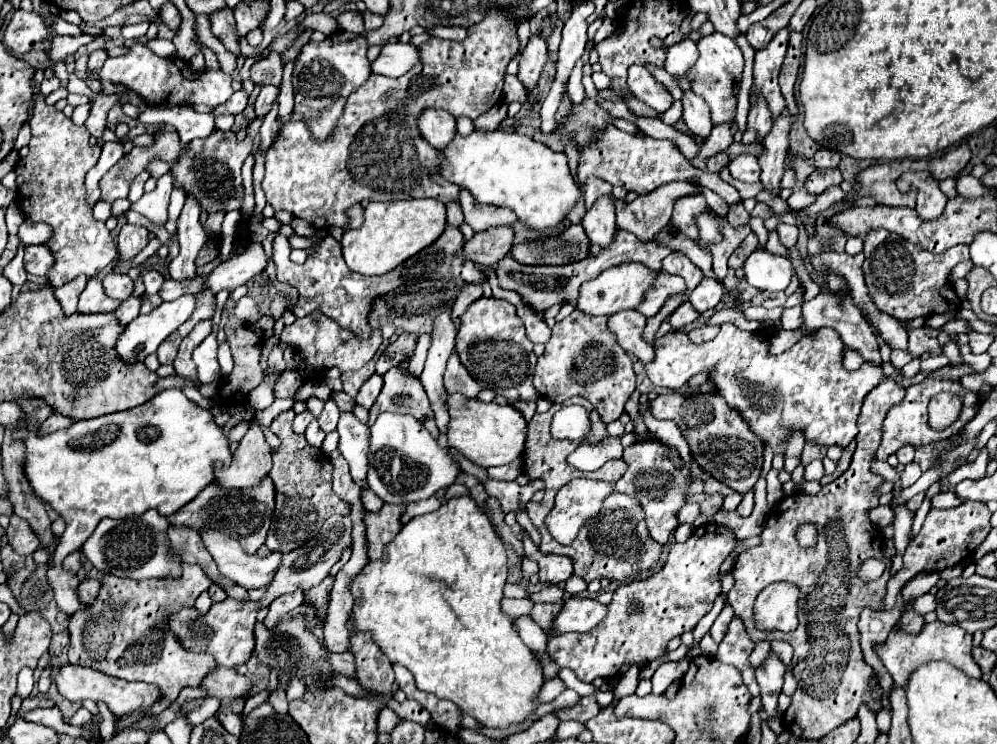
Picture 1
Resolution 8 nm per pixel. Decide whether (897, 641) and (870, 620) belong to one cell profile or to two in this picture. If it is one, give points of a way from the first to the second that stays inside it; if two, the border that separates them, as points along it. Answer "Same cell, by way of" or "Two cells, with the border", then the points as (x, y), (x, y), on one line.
Two cells, with the border (894, 630), (890, 630), (889, 636), (883, 644), (878, 644), (875, 647), (879, 659), (881, 659), (882, 664), (893, 678), (894, 686)

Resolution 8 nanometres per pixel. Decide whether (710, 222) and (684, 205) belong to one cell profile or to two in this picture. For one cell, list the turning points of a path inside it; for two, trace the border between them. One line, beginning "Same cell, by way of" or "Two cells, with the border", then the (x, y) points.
Two cells, with the border (698, 242), (700, 241), (700, 229), (698, 228), (696, 218), (698, 216), (701, 216), (702, 214), (712, 212)

